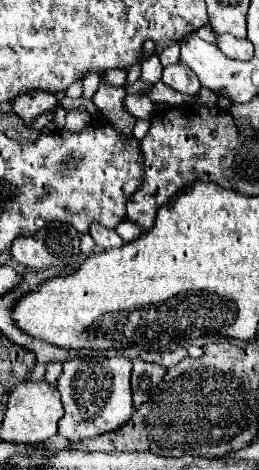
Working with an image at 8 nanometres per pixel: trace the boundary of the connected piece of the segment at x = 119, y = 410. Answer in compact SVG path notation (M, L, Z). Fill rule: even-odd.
M107 352L81 354L79 358L63 364L63 374L57 380L57 390L61 392L61 402L65 416L59 420L59 430L69 442L81 442L85 438L95 438L119 430L129 422L133 414L131 404L131 362Z

